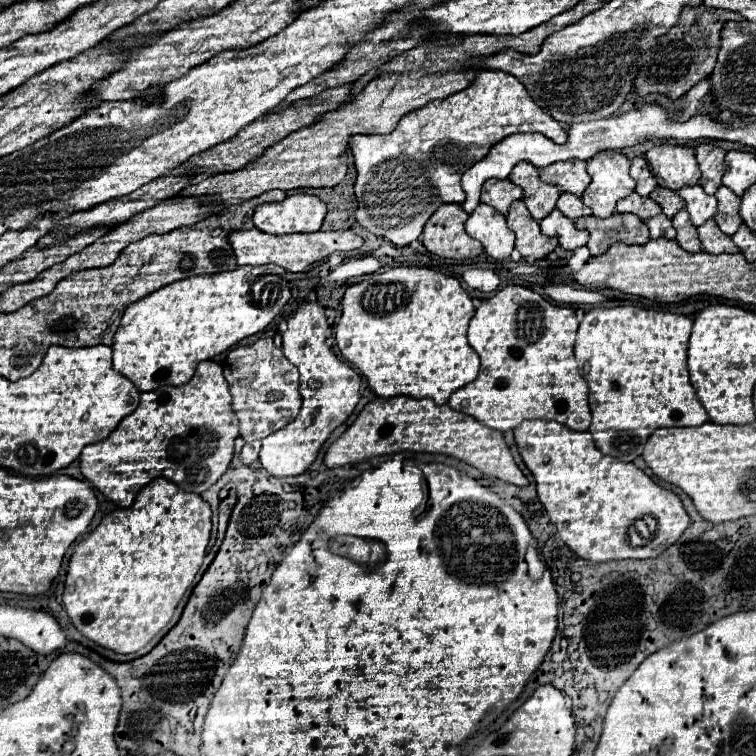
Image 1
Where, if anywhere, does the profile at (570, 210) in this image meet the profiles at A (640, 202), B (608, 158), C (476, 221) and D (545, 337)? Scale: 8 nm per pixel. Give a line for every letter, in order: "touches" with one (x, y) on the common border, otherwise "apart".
A: apart
B: touches (586, 205)
C: apart
D: apart

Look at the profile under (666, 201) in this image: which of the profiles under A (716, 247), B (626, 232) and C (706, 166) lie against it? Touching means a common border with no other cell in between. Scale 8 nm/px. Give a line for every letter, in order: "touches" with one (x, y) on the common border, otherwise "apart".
A: apart
B: apart
C: apart

